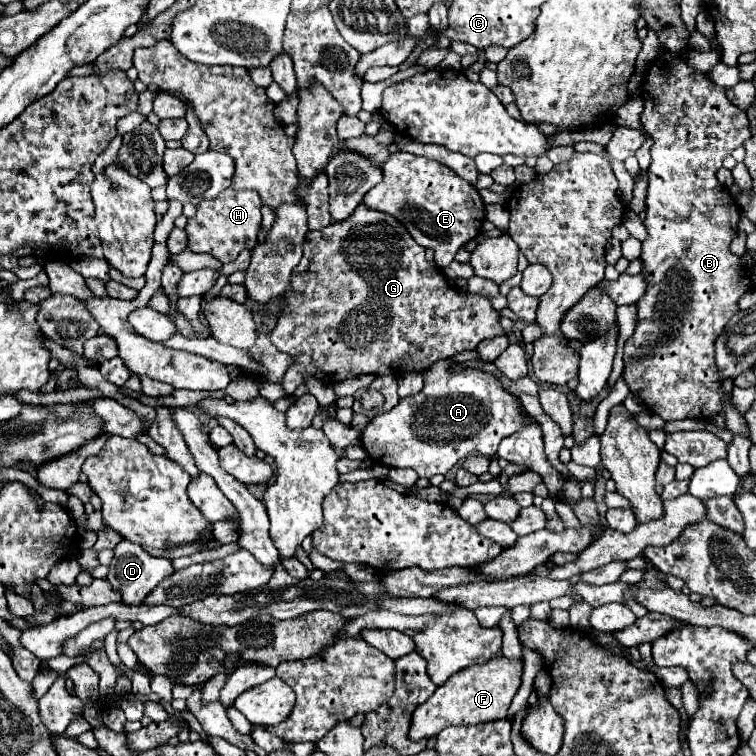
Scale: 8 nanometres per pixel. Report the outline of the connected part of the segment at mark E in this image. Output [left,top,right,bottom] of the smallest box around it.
[363,152,485,270]

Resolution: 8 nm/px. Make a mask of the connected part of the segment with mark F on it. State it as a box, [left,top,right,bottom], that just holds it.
[409,656,523,740]

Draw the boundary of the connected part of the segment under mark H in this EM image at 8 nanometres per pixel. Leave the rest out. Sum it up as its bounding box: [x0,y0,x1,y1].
[185,190,261,264]

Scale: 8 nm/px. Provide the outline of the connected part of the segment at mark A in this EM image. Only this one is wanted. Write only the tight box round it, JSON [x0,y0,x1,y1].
[361,358,523,478]

